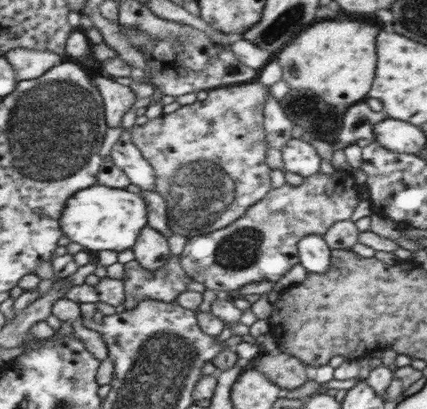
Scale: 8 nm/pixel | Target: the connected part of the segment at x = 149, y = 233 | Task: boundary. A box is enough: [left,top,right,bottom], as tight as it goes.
[132,227,171,270]

